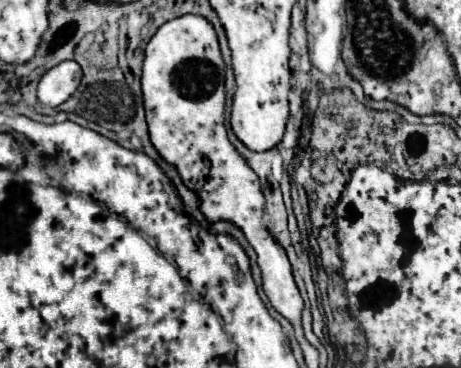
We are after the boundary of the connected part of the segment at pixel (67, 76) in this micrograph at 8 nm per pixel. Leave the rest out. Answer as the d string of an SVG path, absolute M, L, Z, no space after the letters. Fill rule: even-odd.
M74 60L60 62L42 76L38 84L38 100L46 106L56 108L76 92L80 80L82 80L82 70L78 62Z

